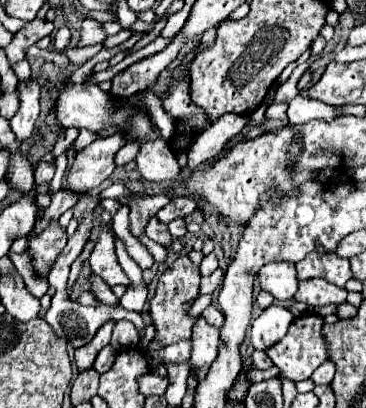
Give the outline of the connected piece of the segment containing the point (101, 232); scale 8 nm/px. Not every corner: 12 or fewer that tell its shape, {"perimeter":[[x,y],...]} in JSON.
{"perimeter":[[95,207],[91,269],[109,285],[131,287],[113,243],[111,223]]}

